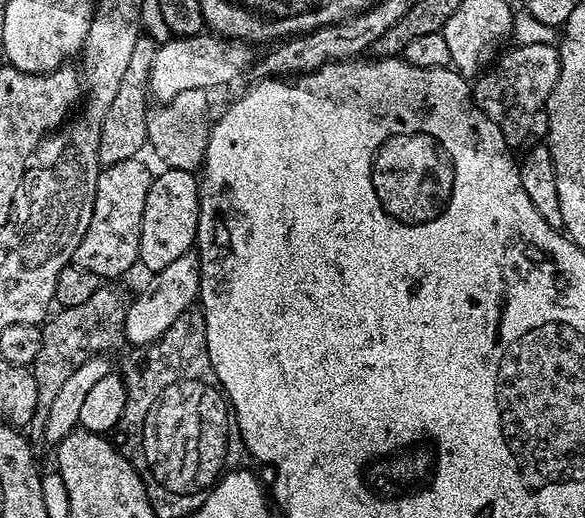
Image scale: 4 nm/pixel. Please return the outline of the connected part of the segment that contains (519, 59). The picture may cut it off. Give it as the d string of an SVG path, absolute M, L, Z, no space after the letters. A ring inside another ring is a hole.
M517 44L510 52L502 51L496 63L476 77L472 85L473 99L477 101L483 114L487 114L487 118L491 118L495 126L499 126L506 142L514 149L521 147L524 149L548 137L549 127L545 107L547 98L551 98L551 90L557 85L560 57L560 51L551 44L543 46Z

